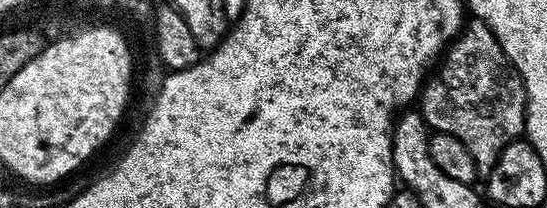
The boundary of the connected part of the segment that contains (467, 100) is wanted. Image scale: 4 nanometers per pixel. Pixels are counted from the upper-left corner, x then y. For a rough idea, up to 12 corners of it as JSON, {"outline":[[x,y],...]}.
{"outline":[[472,18],[423,84],[423,122],[479,174],[524,134],[527,90]]}

